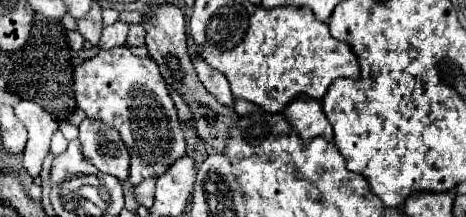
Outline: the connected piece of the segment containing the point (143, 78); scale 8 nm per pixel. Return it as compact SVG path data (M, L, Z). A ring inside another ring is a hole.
M126 45L114 49L100 49L100 53L74 69L74 95L78 109L82 109L88 117L100 117L106 125L120 131L128 151L130 151L130 183L140 183L146 177L160 177L166 169L184 155L186 143L182 137L182 125L176 117L176 107L170 99L168 87L158 71L158 65L150 57L134 55Z

